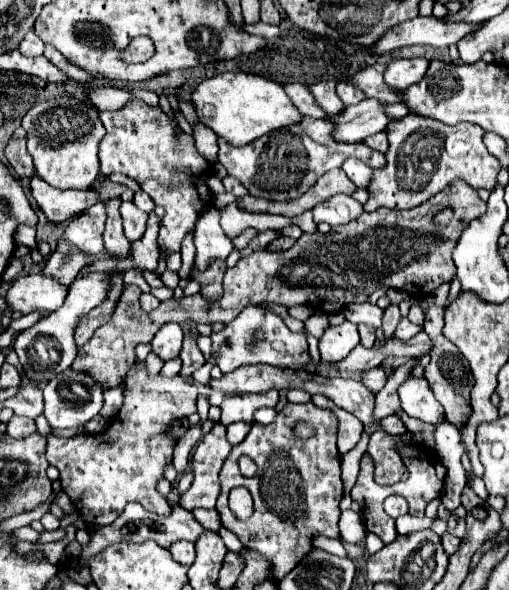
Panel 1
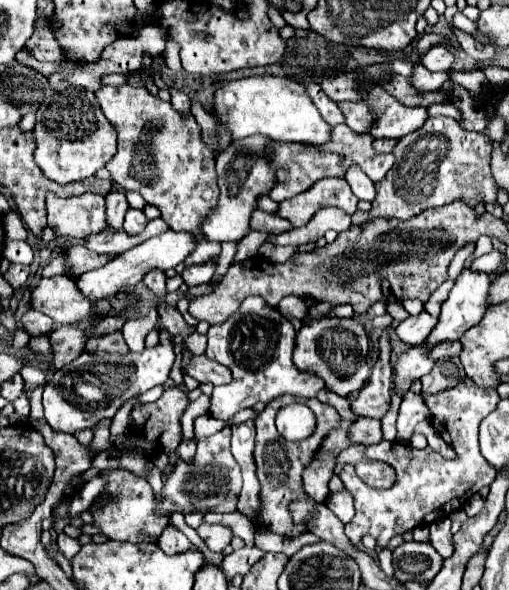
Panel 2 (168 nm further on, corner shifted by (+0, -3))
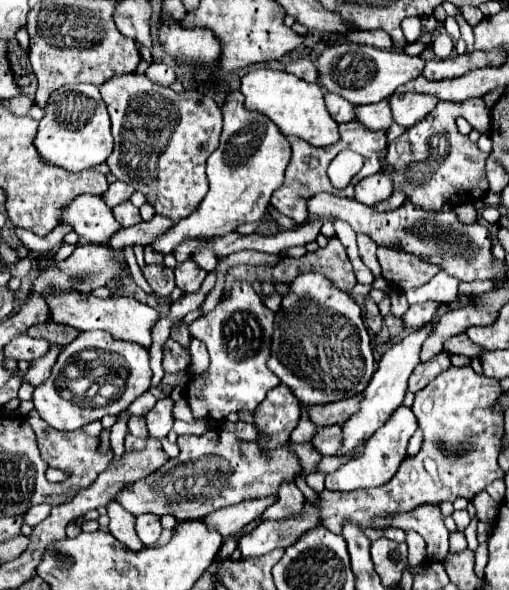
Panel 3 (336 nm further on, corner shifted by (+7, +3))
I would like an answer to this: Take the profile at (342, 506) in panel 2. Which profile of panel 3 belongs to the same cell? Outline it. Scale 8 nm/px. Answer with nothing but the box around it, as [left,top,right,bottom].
[325,406,417,490]

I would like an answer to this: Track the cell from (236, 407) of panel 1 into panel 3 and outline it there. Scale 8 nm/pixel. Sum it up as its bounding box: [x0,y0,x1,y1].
[185,282,279,422]

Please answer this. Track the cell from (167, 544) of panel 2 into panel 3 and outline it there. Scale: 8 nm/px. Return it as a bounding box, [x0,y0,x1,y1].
[135,514,161,546]

